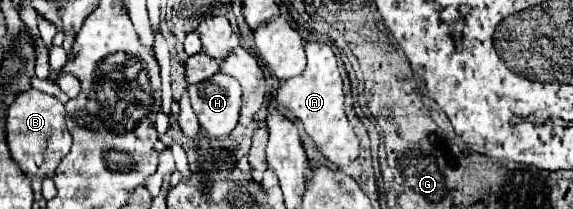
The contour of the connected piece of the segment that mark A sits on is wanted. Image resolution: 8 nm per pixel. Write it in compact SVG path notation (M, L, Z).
M308 43L306 45L308 65L302 75L280 81L276 91L278 105L288 109L298 121L302 121L306 133L314 141L316 149L336 167L346 167L354 159L358 159L358 139L346 119L344 113L344 93L342 93L342 77L338 73L338 63L334 51L324 43Z

